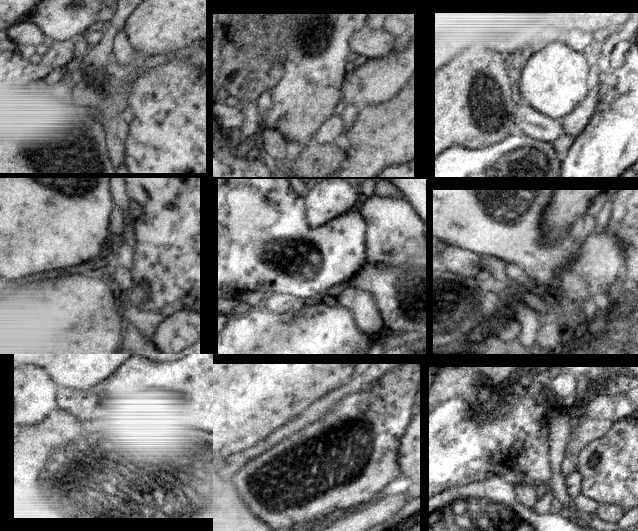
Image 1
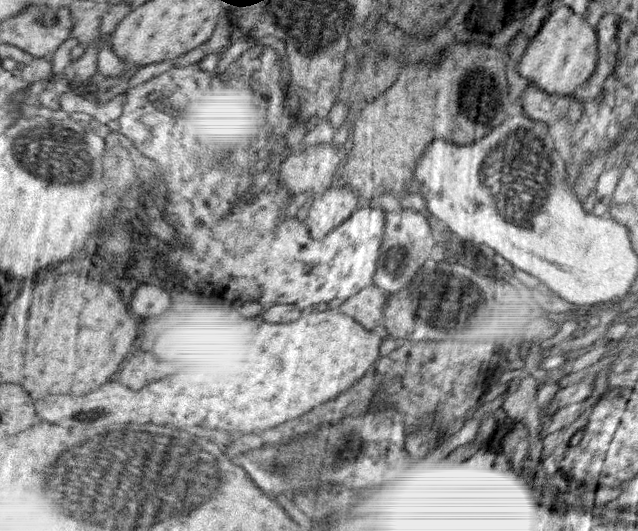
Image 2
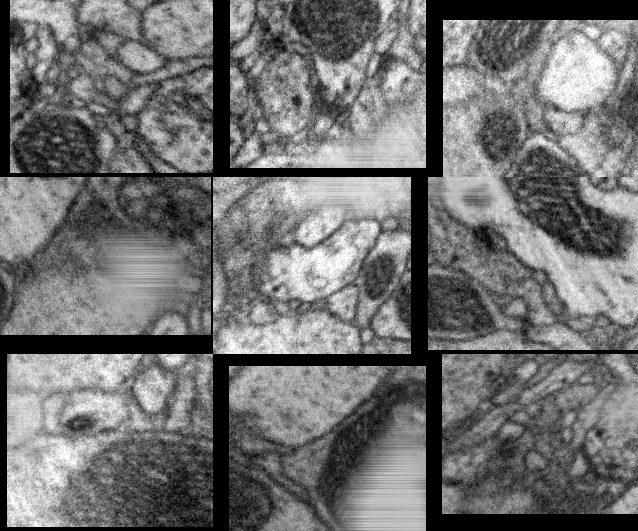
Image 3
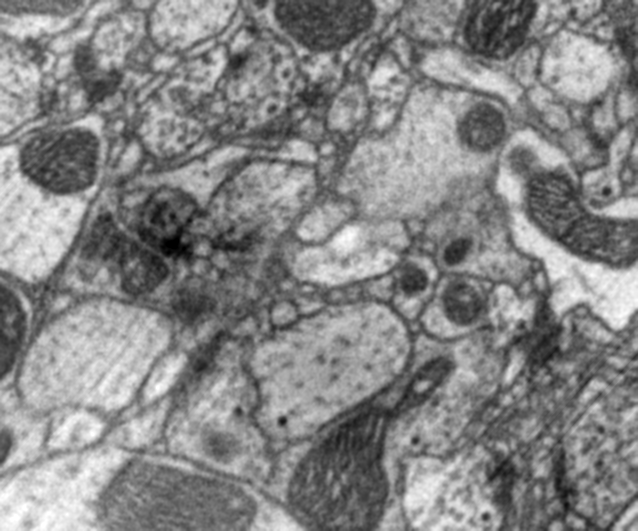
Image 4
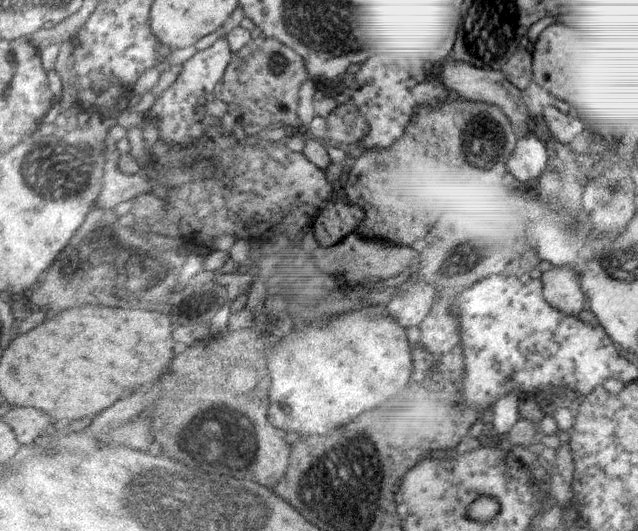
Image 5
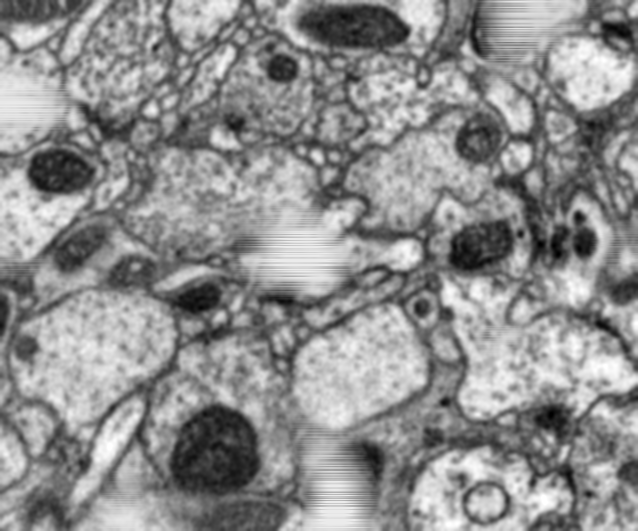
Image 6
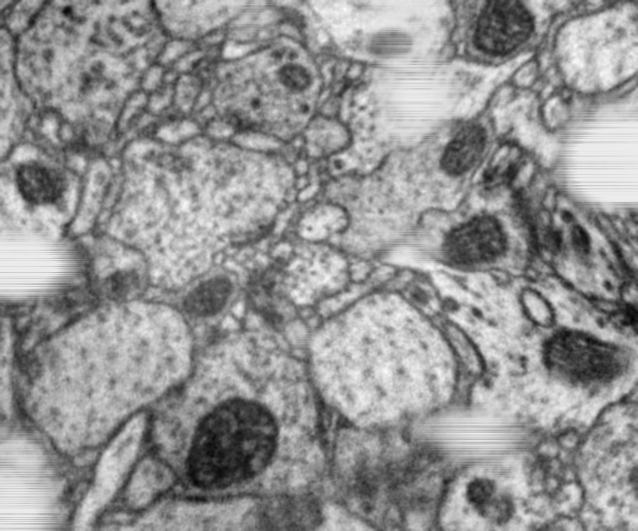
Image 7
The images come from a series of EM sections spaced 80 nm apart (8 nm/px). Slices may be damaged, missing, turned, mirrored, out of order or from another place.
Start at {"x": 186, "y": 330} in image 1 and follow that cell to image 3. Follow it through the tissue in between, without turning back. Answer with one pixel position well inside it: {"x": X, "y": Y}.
{"x": 172, "y": 329}

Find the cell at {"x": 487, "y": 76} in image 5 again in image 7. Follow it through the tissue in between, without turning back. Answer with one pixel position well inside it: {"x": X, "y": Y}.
{"x": 518, "y": 117}

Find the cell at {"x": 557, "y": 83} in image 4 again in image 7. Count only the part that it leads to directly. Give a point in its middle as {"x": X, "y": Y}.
{"x": 600, "y": 52}

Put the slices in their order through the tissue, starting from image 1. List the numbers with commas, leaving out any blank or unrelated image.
1, 2, 3, 4, 5, 6, 7

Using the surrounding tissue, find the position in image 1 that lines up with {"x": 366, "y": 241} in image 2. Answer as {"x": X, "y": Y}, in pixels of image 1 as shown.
{"x": 365, "y": 239}

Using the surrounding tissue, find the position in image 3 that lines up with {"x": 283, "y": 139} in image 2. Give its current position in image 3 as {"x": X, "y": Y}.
{"x": 312, "y": 137}

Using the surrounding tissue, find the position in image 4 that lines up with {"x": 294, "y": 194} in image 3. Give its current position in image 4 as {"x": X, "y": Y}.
{"x": 284, "y": 177}

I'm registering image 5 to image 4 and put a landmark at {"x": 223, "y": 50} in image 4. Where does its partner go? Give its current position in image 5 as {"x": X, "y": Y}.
{"x": 219, "y": 52}

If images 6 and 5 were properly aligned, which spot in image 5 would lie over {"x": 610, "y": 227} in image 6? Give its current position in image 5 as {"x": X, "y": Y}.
{"x": 628, "y": 224}

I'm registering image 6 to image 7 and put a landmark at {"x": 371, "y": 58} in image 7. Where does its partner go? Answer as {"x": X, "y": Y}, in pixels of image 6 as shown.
{"x": 366, "y": 44}

